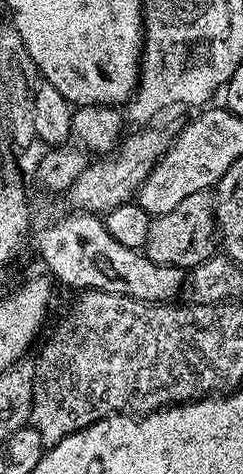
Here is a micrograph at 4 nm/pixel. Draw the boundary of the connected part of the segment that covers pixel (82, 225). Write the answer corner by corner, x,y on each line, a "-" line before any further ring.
73,212
77,214
65,214
62,218
53,218
46,226
36,227
35,242
37,238
37,250
45,261
45,266
50,270
48,273
54,279
58,278
65,286
74,286
74,291
84,292
86,290
102,290
103,292
115,292
126,294
135,300
144,302
172,303
176,294
182,293
187,281
186,275
180,266
168,266
167,264
155,264
140,249
132,250
113,239
111,232
105,226
104,221
98,215
84,212

